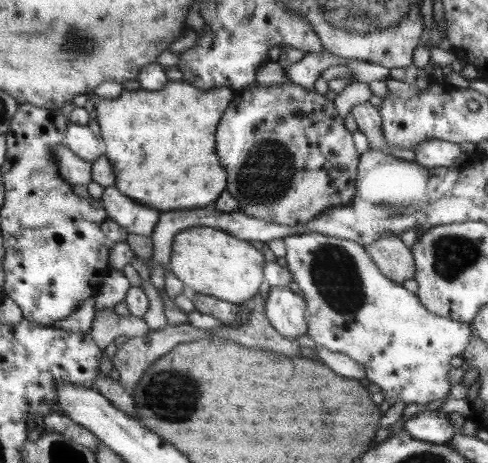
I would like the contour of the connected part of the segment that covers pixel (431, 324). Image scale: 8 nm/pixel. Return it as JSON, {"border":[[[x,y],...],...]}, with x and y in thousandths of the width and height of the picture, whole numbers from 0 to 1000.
{"border":[[[650,501],[607,505],[598,510],[586,510],[582,516],[582,529],[586,529],[586,562],[588,579],[598,592],[598,603],[611,613],[619,635],[623,635],[625,652],[631,657],[631,683],[633,683],[633,717],[631,726],[648,739],[650,745],[672,752],[680,760],[709,765],[717,769],[721,778],[730,778],[734,786],[742,786],[752,801],[752,816],[758,823],[766,823],[781,838],[781,851],[773,862],[793,864],[801,877],[811,870],[832,870],[832,877],[840,877],[844,888],[857,881],[871,881],[881,868],[889,864],[914,866],[916,853],[922,847],[922,829],[918,829],[918,799],[922,799],[922,778],[930,769],[947,769],[947,762],[955,760],[955,752],[963,747],[963,734],[967,734],[967,706],[961,698],[943,695],[939,689],[924,689],[895,680],[883,674],[857,644],[855,633],[844,635],[836,631],[834,622],[824,622],[795,596],[781,592],[781,579],[766,566],[756,544],[742,531],[740,525],[721,523],[719,518],[689,514],[676,508],[656,505]]]}

